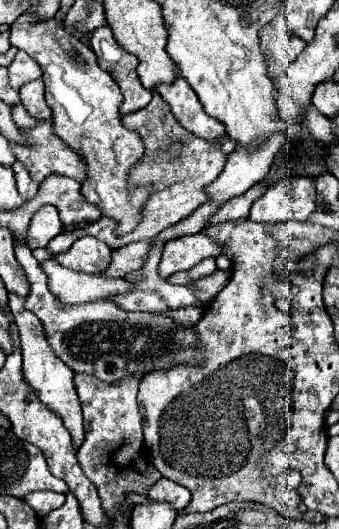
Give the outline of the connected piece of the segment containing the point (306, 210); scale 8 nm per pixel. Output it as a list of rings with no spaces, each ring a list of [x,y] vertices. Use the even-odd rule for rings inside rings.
[[[287,175],[267,189],[251,207],[251,221],[285,223],[289,219],[307,221],[315,211],[313,175]]]

